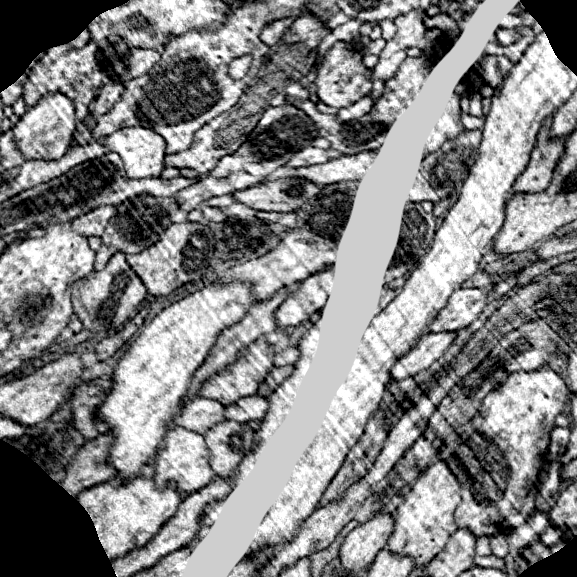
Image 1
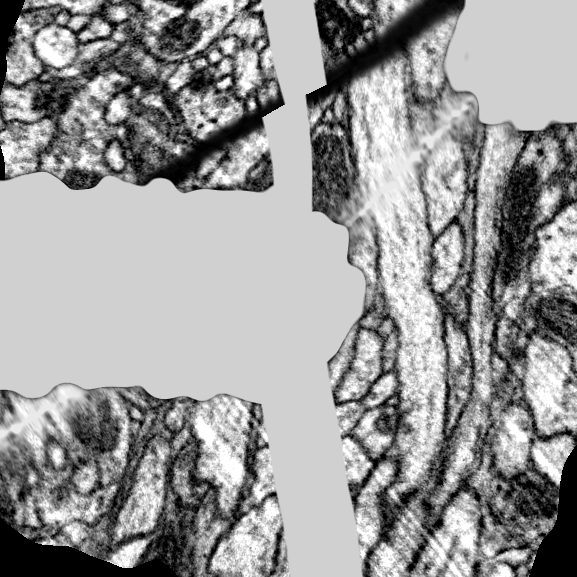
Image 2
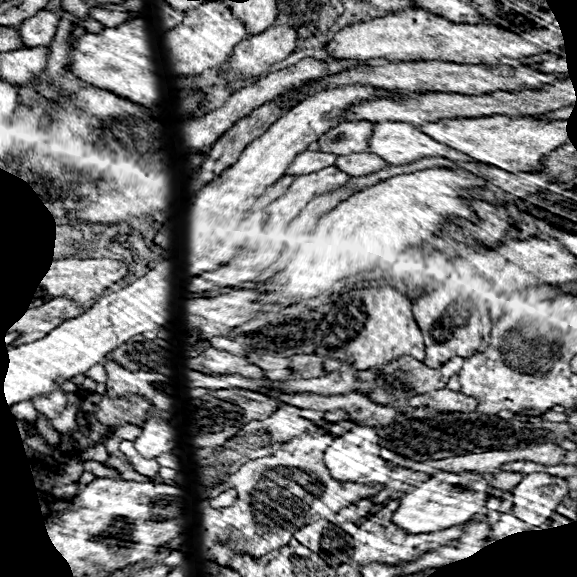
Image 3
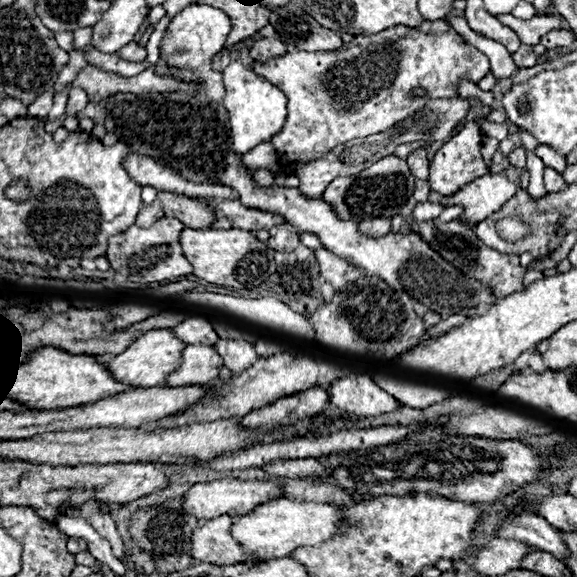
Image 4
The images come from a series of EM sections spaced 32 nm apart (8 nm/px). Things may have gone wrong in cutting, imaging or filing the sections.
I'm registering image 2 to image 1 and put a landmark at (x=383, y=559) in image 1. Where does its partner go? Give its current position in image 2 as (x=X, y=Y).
(x=541, y=452)

